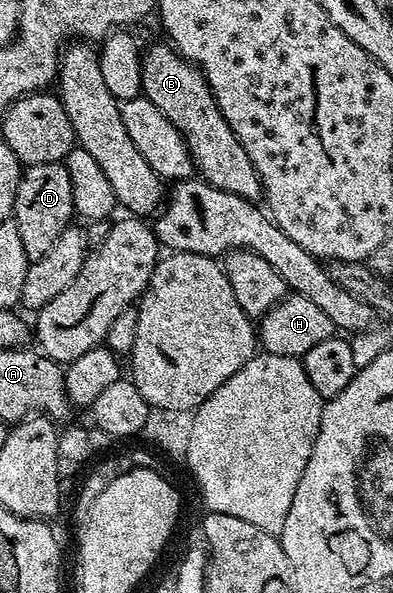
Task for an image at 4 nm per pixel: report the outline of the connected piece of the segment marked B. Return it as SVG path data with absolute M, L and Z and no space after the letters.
M164 42L146 47L143 55L143 94L182 131L202 181L242 198L258 199L261 183L257 168L227 123L202 69L188 62L174 45Z

